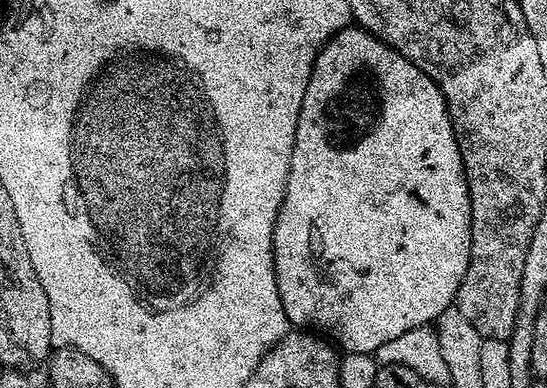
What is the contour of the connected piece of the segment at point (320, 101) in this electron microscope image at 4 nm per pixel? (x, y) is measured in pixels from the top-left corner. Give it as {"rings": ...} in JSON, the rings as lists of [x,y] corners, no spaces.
{"rings":[[[350,25],[339,33],[328,36],[325,48],[317,53],[315,65],[309,68],[307,89],[301,92],[299,121],[293,129],[293,152],[291,161],[287,164],[285,192],[273,234],[275,277],[279,285],[279,297],[283,301],[283,309],[290,324],[297,329],[312,329],[314,332],[324,333],[335,341],[342,352],[372,356],[380,352],[381,348],[388,347],[402,333],[432,324],[444,311],[454,306],[470,257],[471,197],[453,119],[449,115],[439,85],[431,81],[431,77],[427,77],[423,69],[407,61],[407,57],[400,55],[381,39],[376,39],[364,27]]]}

